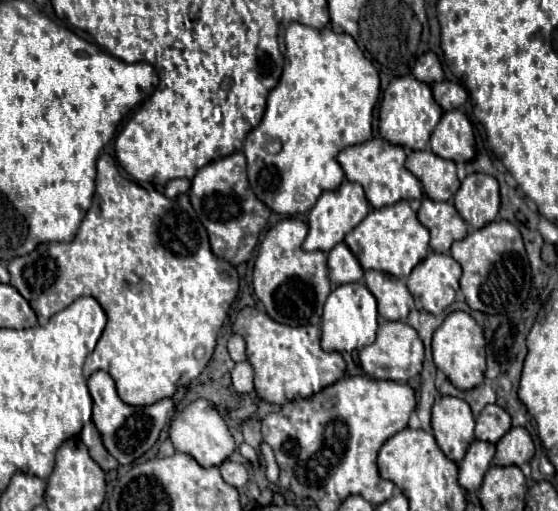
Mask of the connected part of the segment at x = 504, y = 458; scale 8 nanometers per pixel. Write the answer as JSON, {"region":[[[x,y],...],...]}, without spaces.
{"region":[[[511,427],[496,444],[496,453],[493,463],[496,466],[517,465],[531,461],[535,453],[533,441],[525,427]]]}

